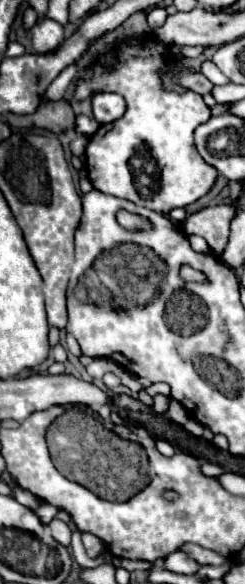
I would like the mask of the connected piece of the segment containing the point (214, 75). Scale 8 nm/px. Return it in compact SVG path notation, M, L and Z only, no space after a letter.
M207 60L207 62L203 62L203 66L201 66L201 72L213 82L213 84L227 84L229 82L229 78L211 62L211 60Z

